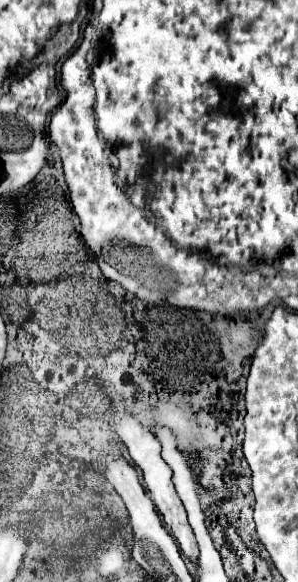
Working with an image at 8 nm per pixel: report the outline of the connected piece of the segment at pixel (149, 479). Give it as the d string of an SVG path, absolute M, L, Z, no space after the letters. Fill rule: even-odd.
M131 417L131 429L123 427L125 421L123 421L123 423L119 421L119 423L115 423L115 425L117 425L117 427L115 427L117 437L123 439L123 443L125 443L131 459L133 459L135 465L143 471L143 479L145 479L149 497L153 499L157 511L163 515L165 525L171 529L173 537L177 539L177 543L179 543L179 547L181 547L181 551L183 551L187 557L191 557L191 561L197 561L197 555L199 555L197 541L195 541L195 535L193 535L193 531L191 531L191 527L189 527L189 523L187 523L187 513L185 513L185 509L183 509L183 503L181 503L175 487L173 487L171 469L167 467L167 463L165 463L163 457L161 457L161 445L159 445L157 437L155 437L143 423L139 423L139 421L133 419L133 417ZM125 437L127 437L127 439L125 439Z

